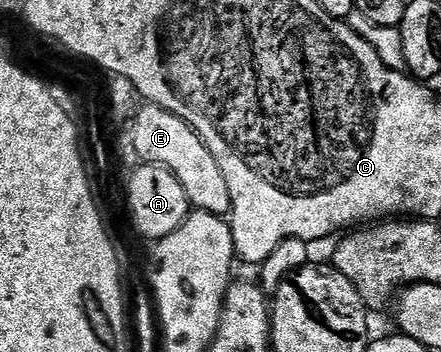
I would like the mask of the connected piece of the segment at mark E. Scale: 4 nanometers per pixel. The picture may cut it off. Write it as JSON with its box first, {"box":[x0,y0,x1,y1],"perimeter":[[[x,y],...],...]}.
{"box":[131,104,231,217],"perimeter":[[[148,104],[137,111],[131,129],[137,157],[145,164],[161,164],[170,170],[174,178],[182,182],[182,190],[186,190],[189,205],[193,209],[222,217],[231,213],[230,186],[226,186],[226,178],[222,178],[218,162],[214,162],[214,154],[206,150],[202,138],[198,138],[196,131],[185,120],[156,104]]]}

